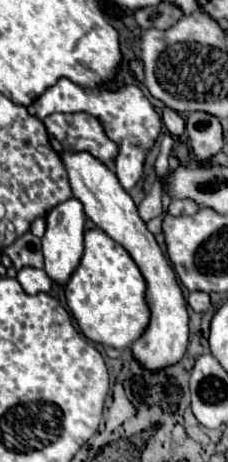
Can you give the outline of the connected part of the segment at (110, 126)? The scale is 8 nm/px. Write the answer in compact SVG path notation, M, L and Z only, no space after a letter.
M60 78L40 98L36 98L36 102L32 102L28 106L28 112L38 116L40 120L44 120L48 114L54 114L54 112L88 112L94 118L98 118L100 124L104 126L104 132L108 134L108 138L118 144L118 154L114 158L114 170L126 191L133 188L141 178L144 160L146 160L150 148L154 146L156 138L162 132L161 117L154 112L152 104L148 102L144 92L136 84L126 84L116 90L104 88L104 90L90 92L90 90L70 82L68 78Z

